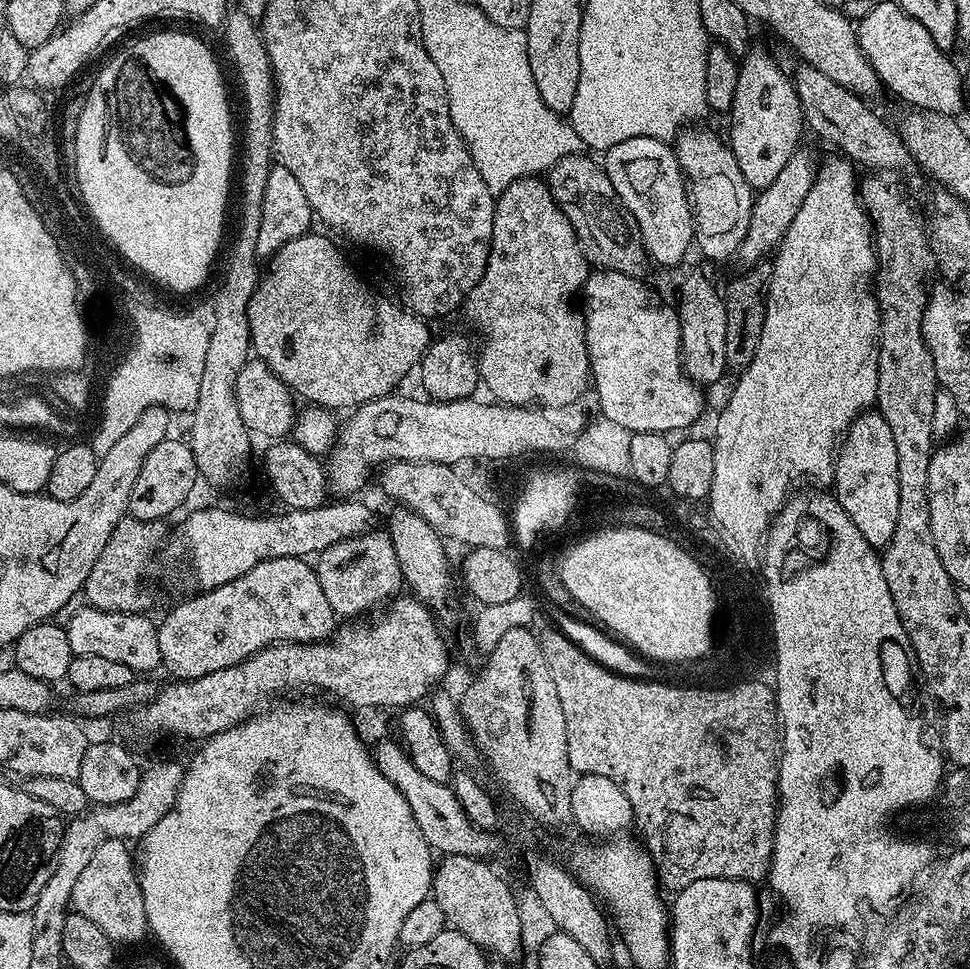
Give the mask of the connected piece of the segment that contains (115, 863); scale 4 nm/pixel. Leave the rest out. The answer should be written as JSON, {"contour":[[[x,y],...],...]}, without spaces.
{"contour":[[[107,840],[94,850],[82,874],[78,874],[78,882],[74,882],[71,907],[82,918],[90,918],[102,934],[106,934],[117,945],[136,944],[143,936],[149,935],[148,915],[140,889],[138,864],[128,853],[129,845],[123,840]]]}

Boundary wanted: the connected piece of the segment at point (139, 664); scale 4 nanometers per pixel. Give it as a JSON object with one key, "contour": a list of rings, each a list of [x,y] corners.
{"contour":[[[83,606],[63,625],[66,638],[70,638],[70,650],[73,656],[91,654],[98,658],[107,658],[130,666],[134,674],[152,674],[155,668],[161,667],[158,650],[157,621],[151,620],[144,612],[115,612],[98,610]]]}

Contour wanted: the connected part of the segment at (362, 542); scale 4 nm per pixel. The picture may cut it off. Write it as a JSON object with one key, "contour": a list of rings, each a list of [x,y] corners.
{"contour":[[[376,531],[360,532],[356,536],[334,542],[315,557],[318,586],[322,586],[322,594],[326,594],[326,602],[330,602],[337,617],[363,617],[387,605],[401,591],[399,588],[402,588],[402,577],[394,546],[387,531]]]}

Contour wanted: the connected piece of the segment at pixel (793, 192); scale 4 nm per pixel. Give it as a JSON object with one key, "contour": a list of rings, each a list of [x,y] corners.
{"contour":[[[797,150],[790,162],[782,166],[782,174],[778,174],[778,178],[774,178],[768,188],[759,189],[755,193],[750,226],[746,230],[746,238],[742,238],[742,246],[738,253],[738,260],[741,260],[744,266],[761,263],[767,257],[764,256],[767,252],[768,255],[775,253],[780,246],[780,239],[786,234],[786,230],[790,230],[790,222],[794,222],[806,194],[810,194],[810,186],[814,186],[818,164],[817,161],[812,161],[810,153],[804,151]]]}

